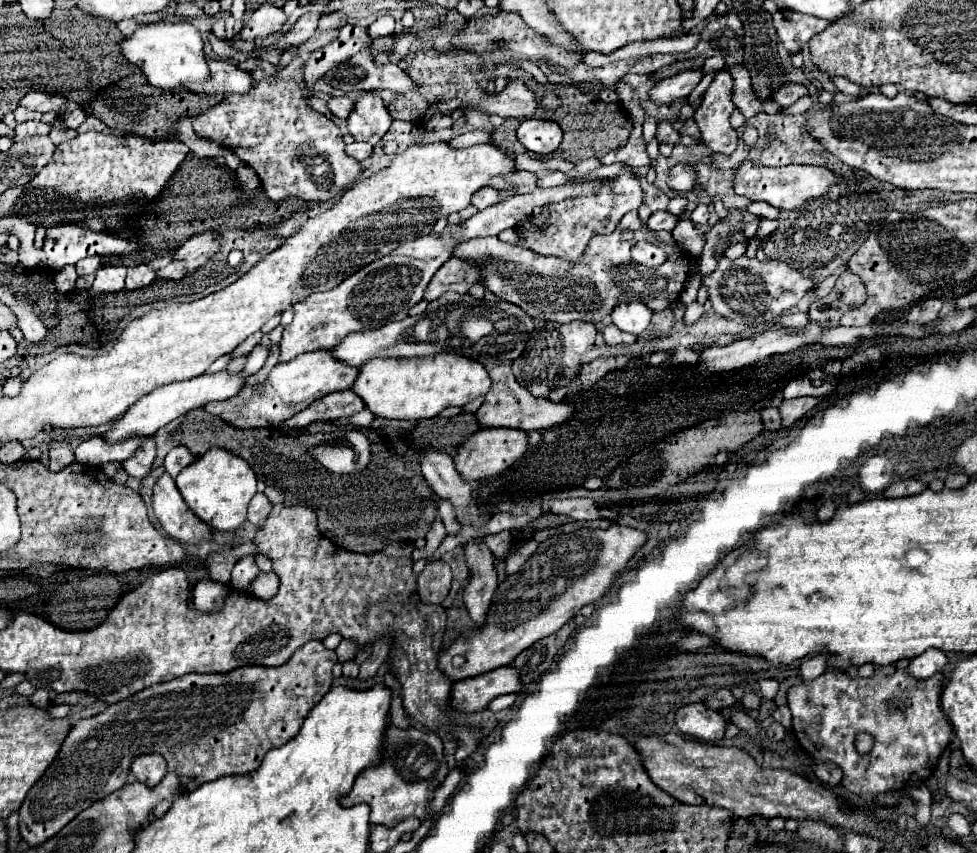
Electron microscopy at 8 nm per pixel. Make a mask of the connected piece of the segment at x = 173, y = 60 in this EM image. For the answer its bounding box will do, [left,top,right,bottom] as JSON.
[122,24,210,92]

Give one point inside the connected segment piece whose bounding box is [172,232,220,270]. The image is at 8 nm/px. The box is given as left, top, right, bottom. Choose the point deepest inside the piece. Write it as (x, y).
(196, 252)

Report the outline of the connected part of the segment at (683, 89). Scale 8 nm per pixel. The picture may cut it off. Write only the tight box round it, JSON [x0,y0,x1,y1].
[650,70,702,106]

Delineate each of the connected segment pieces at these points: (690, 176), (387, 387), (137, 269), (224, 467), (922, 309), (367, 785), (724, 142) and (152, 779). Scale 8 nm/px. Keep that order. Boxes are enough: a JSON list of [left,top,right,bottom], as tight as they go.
[[668,164,698,192],[354,354,492,420],[126,266,156,290],[176,448,256,530],[906,298,942,324],[342,724,448,826],[692,72,738,155],[132,754,168,786]]

